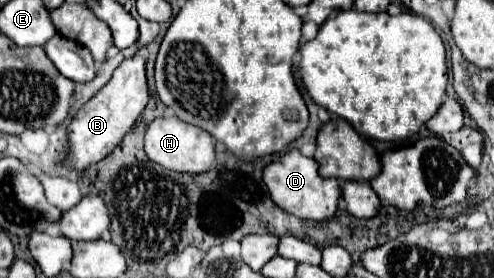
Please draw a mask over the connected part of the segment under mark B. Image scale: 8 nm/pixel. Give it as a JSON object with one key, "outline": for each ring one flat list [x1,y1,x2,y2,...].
{"outline":[[135,53,119,65,109,83,89,103,85,103,83,109,79,109,73,123,69,125,69,163,75,169,87,169,89,165,105,159,121,143,121,137,131,131,147,101,149,89,145,77,145,57]]}

